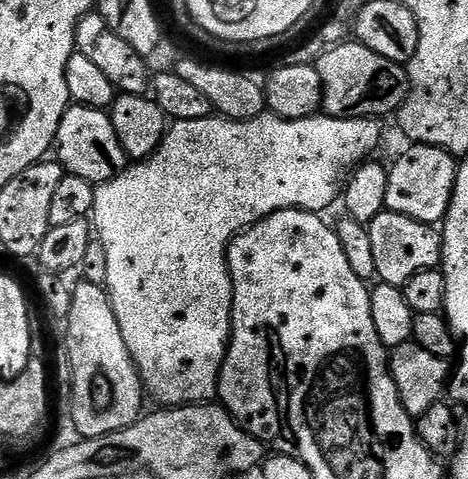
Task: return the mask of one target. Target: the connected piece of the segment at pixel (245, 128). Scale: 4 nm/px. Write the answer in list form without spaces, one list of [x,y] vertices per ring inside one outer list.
[[[213,114],[207,118],[175,120],[166,127],[165,141],[157,151],[152,152],[145,160],[130,163],[119,175],[105,184],[96,185],[97,193],[91,213],[91,224],[95,229],[96,239],[101,241],[103,250],[107,250],[105,288],[109,293],[111,306],[115,310],[115,318],[119,318],[119,330],[123,330],[123,342],[127,342],[127,350],[134,364],[137,365],[138,372],[141,373],[141,383],[147,389],[148,395],[150,392],[155,399],[162,400],[160,403],[165,406],[181,406],[186,402],[209,402],[218,395],[221,367],[233,331],[233,283],[229,277],[227,259],[229,243],[238,232],[244,232],[246,228],[258,224],[272,212],[284,208],[301,208],[304,212],[324,213],[324,208],[331,207],[336,196],[338,199],[343,177],[346,175],[345,168],[352,169],[360,165],[368,157],[365,156],[368,152],[373,152],[380,146],[381,124],[380,119],[372,116],[335,118],[324,114],[298,120],[281,120],[272,114],[262,114],[240,122],[218,118]]]

